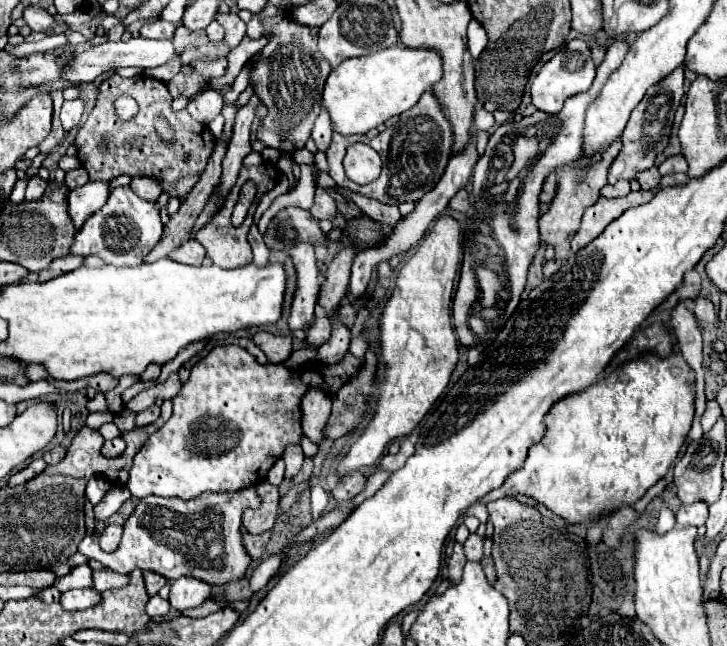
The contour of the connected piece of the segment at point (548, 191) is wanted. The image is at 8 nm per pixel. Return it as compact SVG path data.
M552 171L542 187L542 195L540 195L540 201L542 203L550 203L554 199L554 193L556 193L556 173Z

